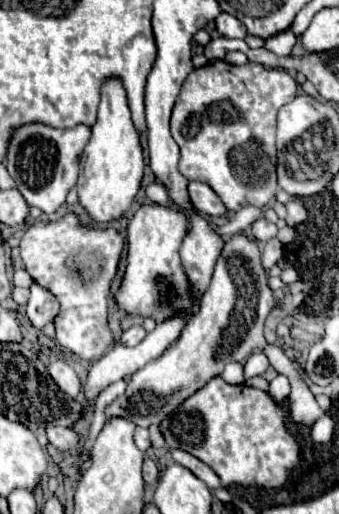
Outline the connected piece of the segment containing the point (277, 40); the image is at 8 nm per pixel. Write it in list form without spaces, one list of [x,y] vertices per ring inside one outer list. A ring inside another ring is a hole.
[[[290,29],[282,31],[282,33],[278,33],[278,35],[274,35],[274,37],[270,37],[266,41],[266,49],[276,53],[276,55],[282,55],[282,57],[292,55],[294,45],[296,45],[296,37],[294,37],[294,33]]]

